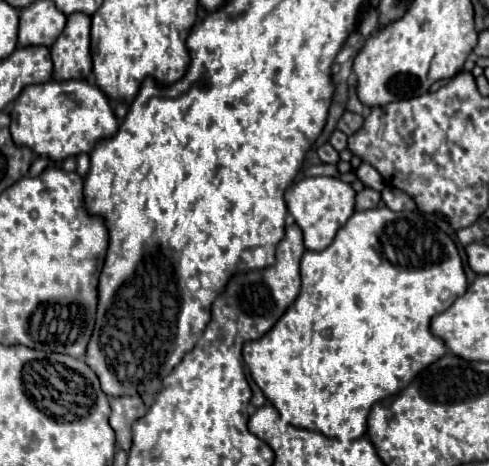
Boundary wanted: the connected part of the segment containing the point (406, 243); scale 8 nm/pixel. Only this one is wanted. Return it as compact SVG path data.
M373 208L373 210L355 212L347 220L347 224L337 232L333 244L327 246L323 252L307 250L301 260L301 280L303 280L303 284L301 284L301 292L299 292L297 300L289 306L289 310L279 318L279 322L263 338L259 338L255 342L247 342L243 346L243 360L249 368L255 384L263 390L265 398L271 400L273 406L279 410L283 422L293 424L297 428L301 426L301 428L307 428L313 432L321 432L321 434L325 434L329 438L337 438L337 440L357 440L367 432L367 414L375 402L401 392L405 386L409 386L409 382L421 370L425 370L425 366L437 362L437 358L447 354L445 342L439 336L435 336L433 332L429 332L429 324L435 314L447 310L455 302L455 298L459 298L467 292L467 276L463 270L463 260L459 256L455 242L439 228L437 218L417 212L417 210L393 212L389 208Z

